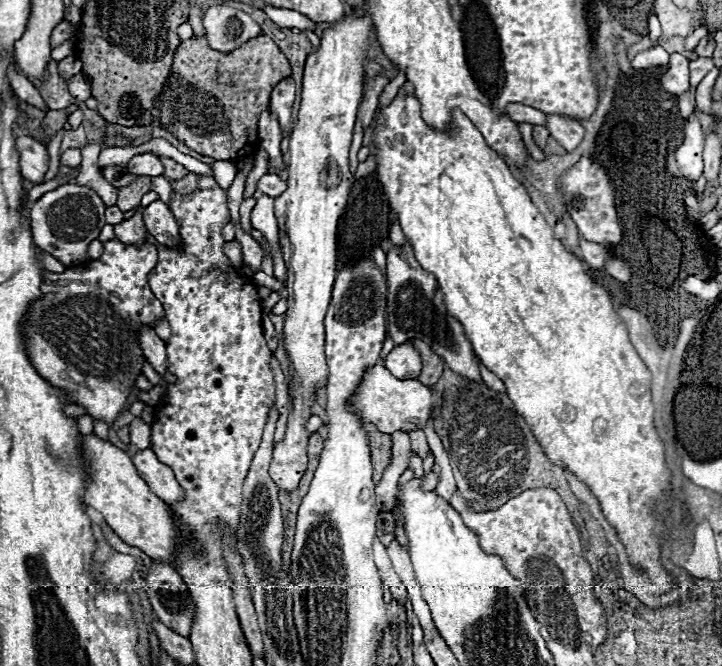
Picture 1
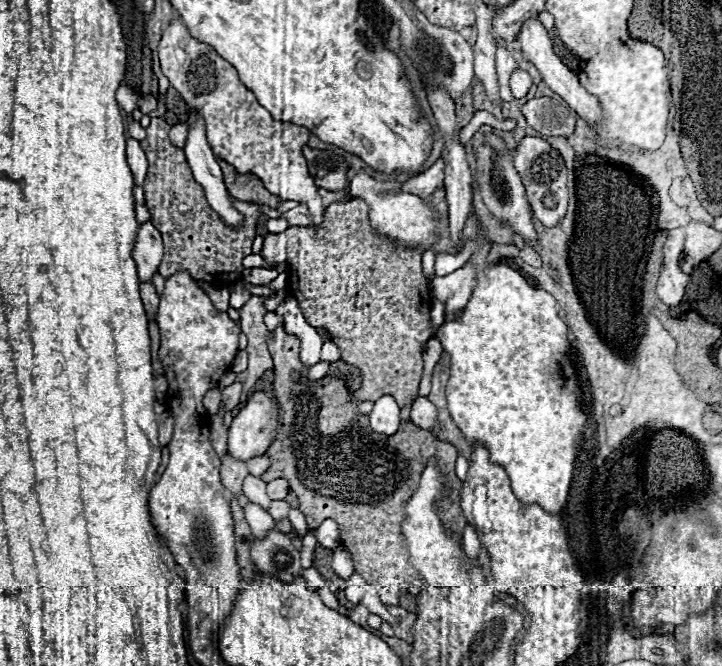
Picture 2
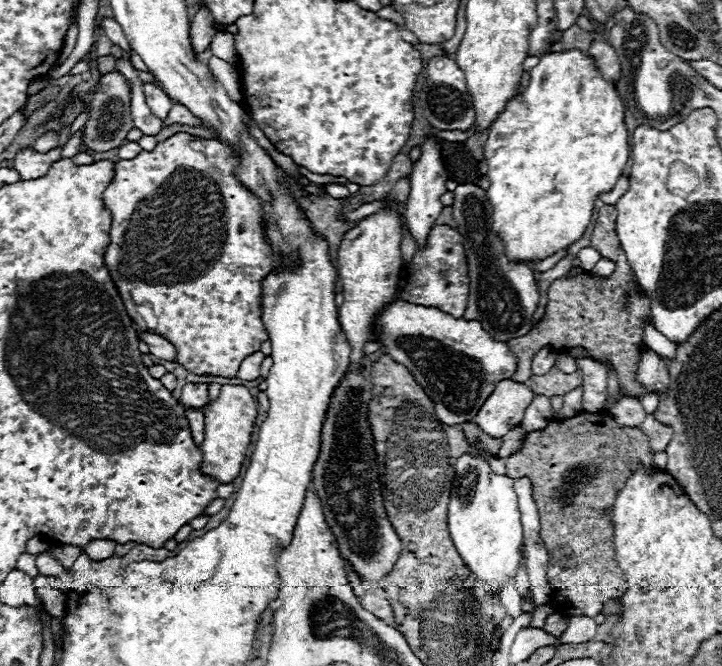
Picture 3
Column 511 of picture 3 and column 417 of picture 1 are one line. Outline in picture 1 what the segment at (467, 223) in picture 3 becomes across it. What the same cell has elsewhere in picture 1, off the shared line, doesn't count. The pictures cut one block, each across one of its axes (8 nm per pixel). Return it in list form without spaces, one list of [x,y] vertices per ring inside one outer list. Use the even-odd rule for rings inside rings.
[[[406,240],[404,246],[392,246],[386,252],[386,278],[388,278],[388,332],[396,344],[404,340],[422,340],[432,346],[444,364],[468,382],[482,382],[480,366],[470,340],[466,338],[460,322],[446,314],[444,294],[438,288],[436,278],[426,272],[414,258],[414,250]]]

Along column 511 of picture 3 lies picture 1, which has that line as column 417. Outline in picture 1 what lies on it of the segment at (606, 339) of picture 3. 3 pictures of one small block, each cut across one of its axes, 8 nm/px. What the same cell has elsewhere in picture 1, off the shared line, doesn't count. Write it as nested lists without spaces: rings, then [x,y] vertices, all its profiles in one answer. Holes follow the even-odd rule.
[[[410,340],[410,342],[414,342],[416,350],[418,350],[420,356],[422,356],[422,364],[424,364],[418,380],[420,380],[422,384],[426,384],[426,386],[436,384],[436,382],[440,380],[440,374],[442,374],[442,368],[444,368],[444,366],[442,366],[442,360],[440,360],[440,358],[430,350],[430,346],[426,346],[424,342],[420,342],[420,340]]]

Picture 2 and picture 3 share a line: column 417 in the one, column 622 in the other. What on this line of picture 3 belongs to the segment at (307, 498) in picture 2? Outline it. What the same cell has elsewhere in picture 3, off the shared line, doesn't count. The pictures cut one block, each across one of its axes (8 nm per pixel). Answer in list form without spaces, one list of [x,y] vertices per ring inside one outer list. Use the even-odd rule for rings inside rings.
[[[578,412],[576,416],[572,418],[566,418],[566,420],[550,420],[546,428],[542,430],[534,430],[530,432],[524,442],[522,442],[522,448],[516,450],[508,462],[506,462],[506,468],[508,468],[508,474],[512,478],[528,478],[532,482],[532,494],[534,494],[534,500],[536,500],[536,506],[538,506],[538,512],[540,512],[540,540],[544,542],[546,546],[546,552],[548,552],[548,566],[546,566],[546,578],[548,582],[558,590],[558,594],[562,596],[564,600],[564,610],[560,610],[560,614],[572,618],[572,616],[590,616],[594,618],[602,604],[608,602],[610,598],[620,598],[624,592],[626,592],[626,576],[622,574],[622,568],[618,566],[616,562],[616,554],[614,554],[614,522],[612,522],[612,506],[616,502],[616,496],[618,492],[622,490],[622,486],[626,484],[626,480],[632,476],[632,472],[638,468],[638,464],[644,466],[644,470],[656,470],[654,468],[654,452],[650,450],[650,442],[646,438],[646,434],[640,430],[640,428],[628,428],[628,426],[618,426],[614,422],[614,418],[606,412]]]

